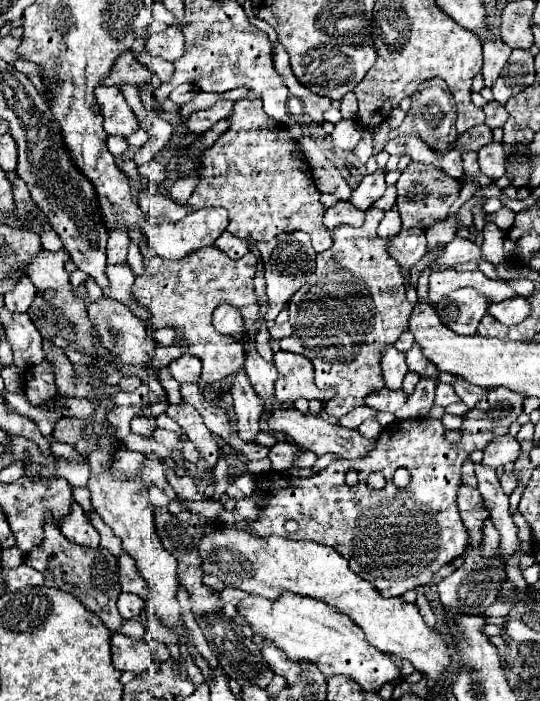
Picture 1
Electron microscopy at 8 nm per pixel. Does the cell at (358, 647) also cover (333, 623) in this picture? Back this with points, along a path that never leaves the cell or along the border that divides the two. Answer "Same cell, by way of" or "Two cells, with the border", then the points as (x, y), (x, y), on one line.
Same cell, by way of (358, 646)

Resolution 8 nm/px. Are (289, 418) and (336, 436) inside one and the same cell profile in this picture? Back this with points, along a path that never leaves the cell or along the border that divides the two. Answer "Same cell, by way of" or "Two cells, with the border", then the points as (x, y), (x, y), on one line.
Same cell, by way of (334, 435)

